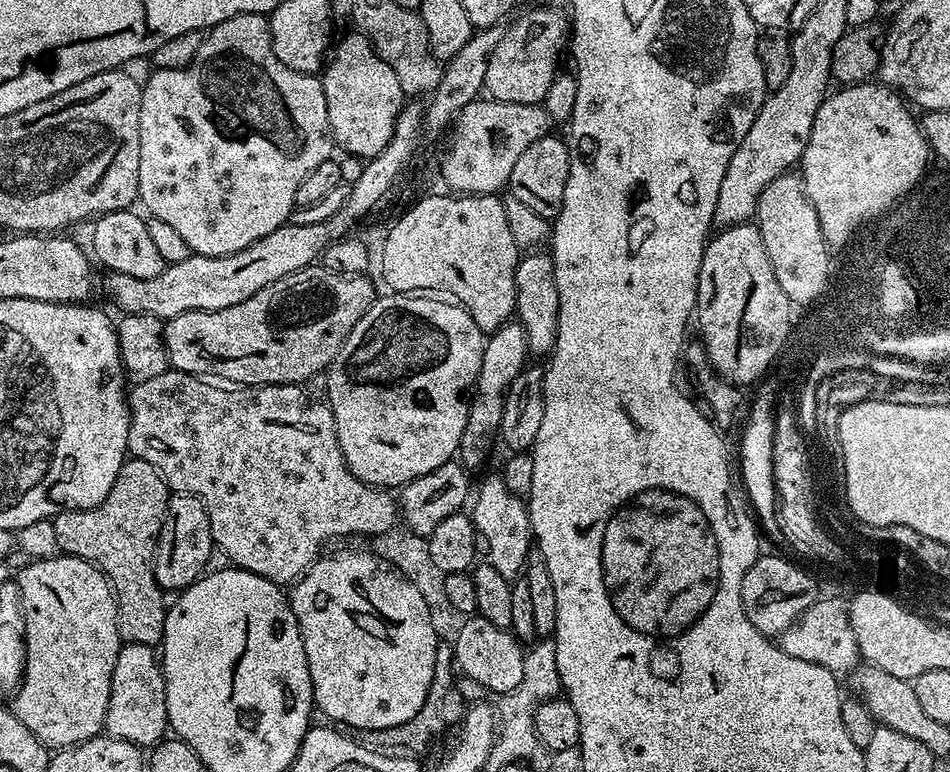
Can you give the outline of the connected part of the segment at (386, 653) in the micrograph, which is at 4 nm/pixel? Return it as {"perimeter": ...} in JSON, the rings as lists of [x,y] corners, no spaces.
{"perimeter":[[[372,550],[330,552],[313,562],[290,588],[290,603],[300,627],[312,679],[312,699],[319,715],[321,712],[337,720],[332,722],[344,724],[340,726],[345,729],[361,728],[383,734],[388,728],[410,722],[422,710],[434,678],[436,649],[441,647],[442,640],[436,637],[436,624],[427,598],[420,593],[418,585],[396,572],[400,570]]]}

